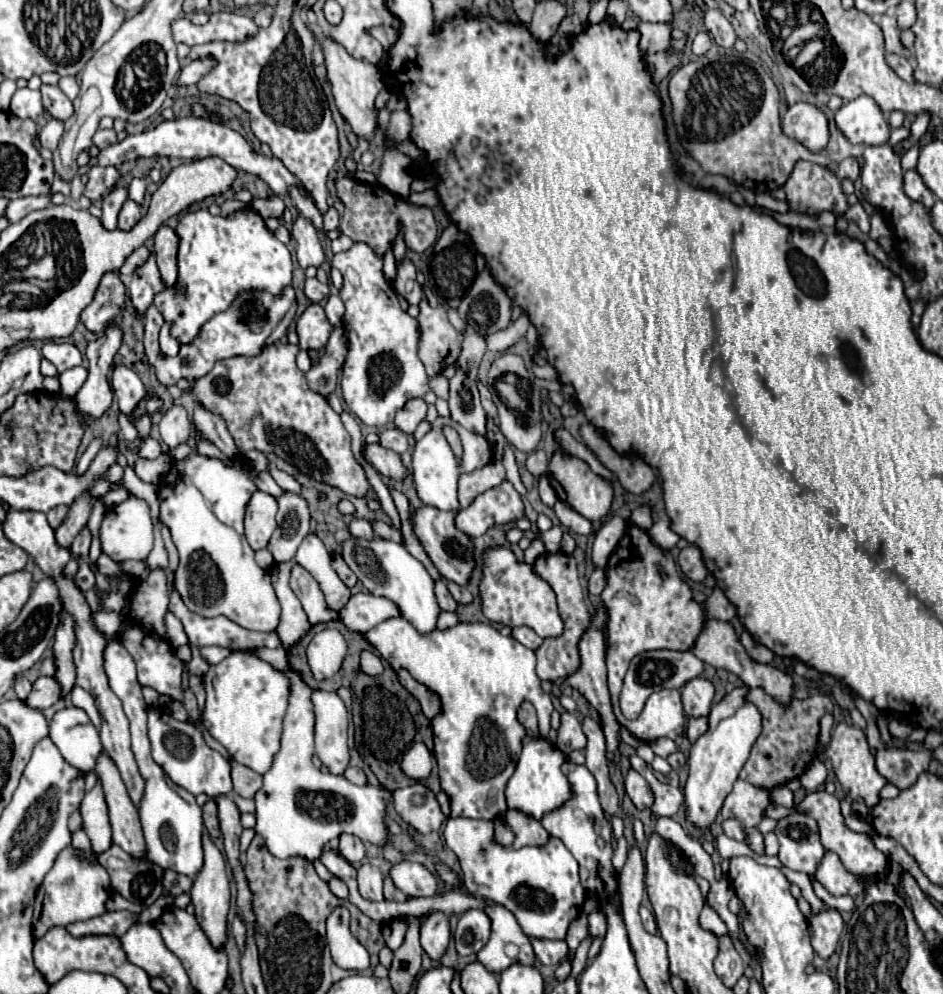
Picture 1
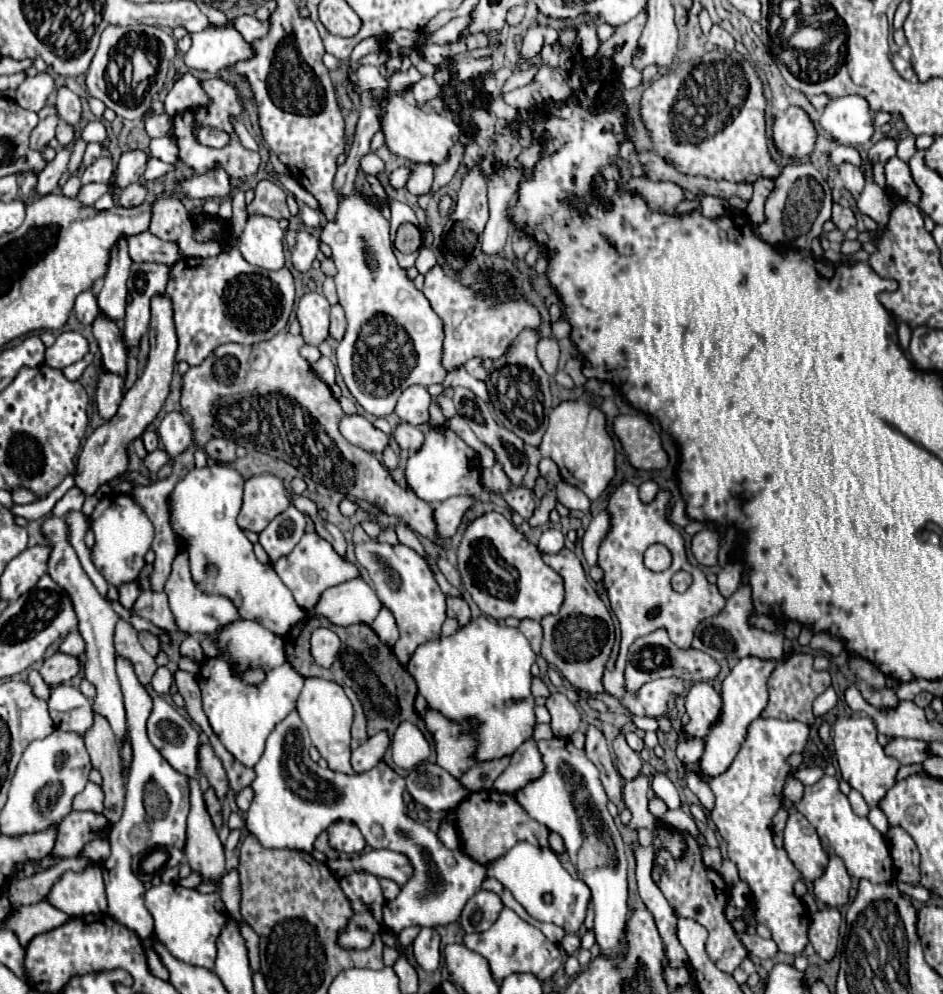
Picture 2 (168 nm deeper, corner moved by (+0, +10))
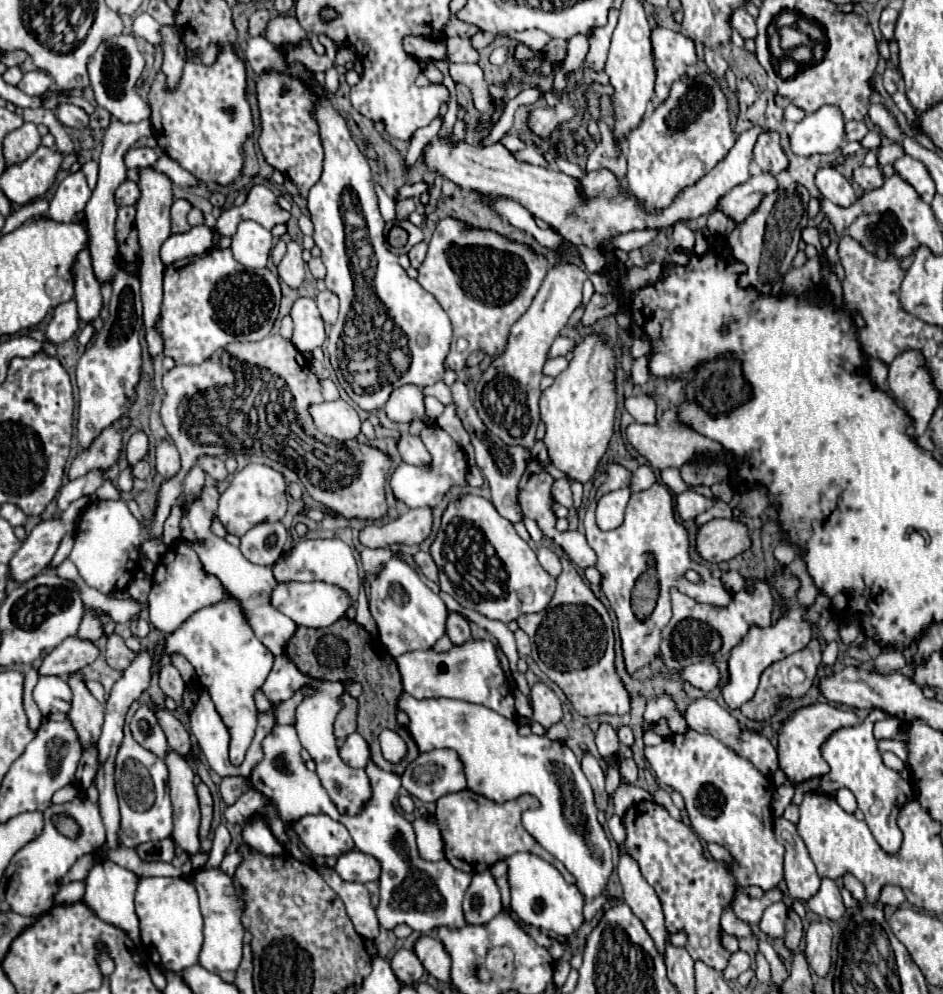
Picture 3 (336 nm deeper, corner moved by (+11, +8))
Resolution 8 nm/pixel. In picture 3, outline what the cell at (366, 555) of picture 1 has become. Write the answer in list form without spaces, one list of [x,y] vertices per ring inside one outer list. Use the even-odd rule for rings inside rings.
[[[392,558],[370,584],[370,612],[380,630],[380,642],[396,658],[414,650],[430,650],[446,634],[448,608],[404,560]]]

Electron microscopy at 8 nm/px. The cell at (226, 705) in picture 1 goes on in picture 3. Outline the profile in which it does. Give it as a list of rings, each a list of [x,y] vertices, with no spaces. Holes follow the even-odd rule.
[[[204,688],[200,690],[200,698],[198,698],[194,710],[190,712],[190,724],[192,724],[192,734],[196,736],[198,746],[200,746],[202,754],[204,754],[204,758],[208,760],[210,768],[212,768],[218,776],[222,776],[222,778],[224,778],[224,776],[244,776],[244,778],[248,778],[248,776],[252,774],[254,766],[262,760],[262,740],[264,740],[264,738],[270,734],[270,730],[274,728],[274,714],[272,714],[272,712],[258,714],[256,736],[254,736],[250,748],[248,748],[248,752],[246,752],[246,758],[244,758],[244,762],[242,762],[240,766],[232,766],[230,760],[228,760],[228,744],[230,744],[230,736],[228,736],[228,730],[226,730],[222,718],[218,718],[218,712],[214,710],[214,704],[210,702],[210,696],[206,694]]]

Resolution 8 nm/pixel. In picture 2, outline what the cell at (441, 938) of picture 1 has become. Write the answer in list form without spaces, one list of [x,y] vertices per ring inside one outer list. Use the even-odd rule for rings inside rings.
[[[421,928],[419,936],[415,938],[413,956],[427,972],[433,972],[439,966],[439,960],[441,960],[441,936],[439,936],[437,928]]]

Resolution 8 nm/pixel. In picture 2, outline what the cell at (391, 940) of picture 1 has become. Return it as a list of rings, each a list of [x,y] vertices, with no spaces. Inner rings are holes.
[[[293,710],[267,738],[267,748],[255,766],[257,778],[251,788],[255,792],[247,810],[247,830],[257,836],[265,848],[293,848],[311,852],[317,836],[333,822],[345,820],[359,826],[371,848],[387,848],[409,856],[415,872],[401,888],[401,894],[387,902],[383,910],[385,926],[399,934],[407,926],[445,926],[455,922],[465,902],[479,890],[485,878],[485,866],[475,862],[461,848],[449,850],[435,832],[411,820],[405,814],[405,780],[385,762],[361,774],[343,774],[335,770],[319,770],[309,758],[311,738],[307,726]]]

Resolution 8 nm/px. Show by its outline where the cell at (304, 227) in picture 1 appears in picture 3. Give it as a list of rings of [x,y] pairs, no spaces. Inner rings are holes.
[[[288,242],[288,252],[278,264],[278,276],[290,288],[300,288],[304,282],[304,260],[302,260],[302,246],[296,242]]]

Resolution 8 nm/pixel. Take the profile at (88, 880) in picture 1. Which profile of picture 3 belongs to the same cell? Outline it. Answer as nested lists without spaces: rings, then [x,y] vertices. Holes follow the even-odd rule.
[[[84,882],[62,884],[54,902],[80,902],[84,898]]]

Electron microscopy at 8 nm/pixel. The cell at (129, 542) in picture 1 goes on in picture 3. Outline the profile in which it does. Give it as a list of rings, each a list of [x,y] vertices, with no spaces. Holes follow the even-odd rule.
[[[96,500],[80,518],[74,536],[74,548],[68,558],[74,562],[80,576],[90,588],[100,590],[102,594],[114,594],[118,588],[122,588],[124,580],[136,570],[140,558],[140,544],[140,524],[128,510],[126,502]]]

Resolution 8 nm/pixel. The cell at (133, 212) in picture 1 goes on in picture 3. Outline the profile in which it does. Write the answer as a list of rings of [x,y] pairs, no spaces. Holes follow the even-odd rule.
[[[124,180],[116,190],[116,204],[118,206],[134,206],[140,198],[140,188],[132,180]]]

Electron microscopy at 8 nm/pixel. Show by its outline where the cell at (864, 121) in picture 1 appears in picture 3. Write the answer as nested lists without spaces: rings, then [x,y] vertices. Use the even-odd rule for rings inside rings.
[[[822,106],[808,114],[790,134],[790,150],[796,156],[830,154],[844,140],[844,118],[836,106]]]

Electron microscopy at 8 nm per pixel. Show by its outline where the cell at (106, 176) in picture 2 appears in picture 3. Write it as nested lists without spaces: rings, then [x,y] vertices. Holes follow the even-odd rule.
[[[94,160],[86,162],[86,164],[82,166],[82,172],[84,172],[86,180],[88,180],[88,186],[94,188],[94,186],[96,186],[96,180],[98,180],[98,162],[94,162]]]

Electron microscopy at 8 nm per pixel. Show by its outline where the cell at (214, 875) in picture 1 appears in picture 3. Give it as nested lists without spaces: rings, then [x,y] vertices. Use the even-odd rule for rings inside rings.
[[[168,750],[164,756],[168,766],[168,788],[174,806],[174,842],[190,854],[200,850],[198,826],[200,826],[200,808],[194,788],[194,770],[190,768],[188,760],[174,750]]]

